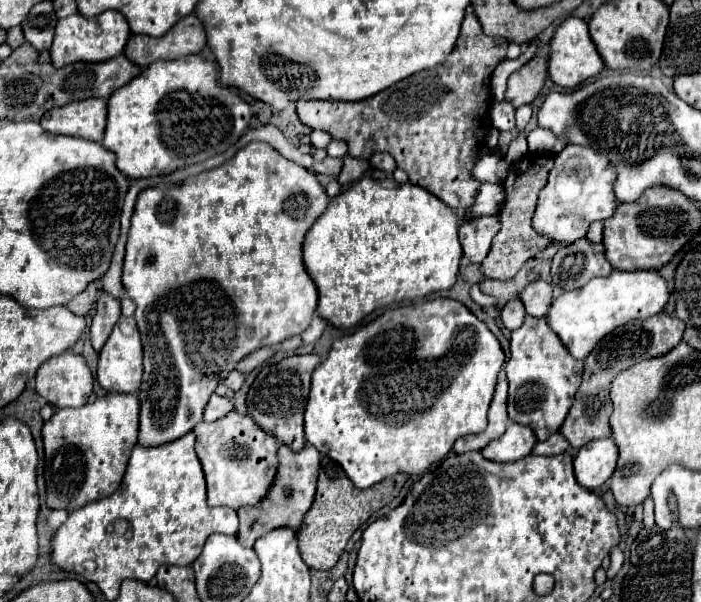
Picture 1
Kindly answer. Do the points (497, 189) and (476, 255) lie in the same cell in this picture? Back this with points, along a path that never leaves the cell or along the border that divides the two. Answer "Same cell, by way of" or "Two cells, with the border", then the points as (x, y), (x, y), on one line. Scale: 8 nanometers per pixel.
Two cells, with the border (471, 220), (478, 220), (479, 218), (481, 218), (482, 215), (497, 216)

